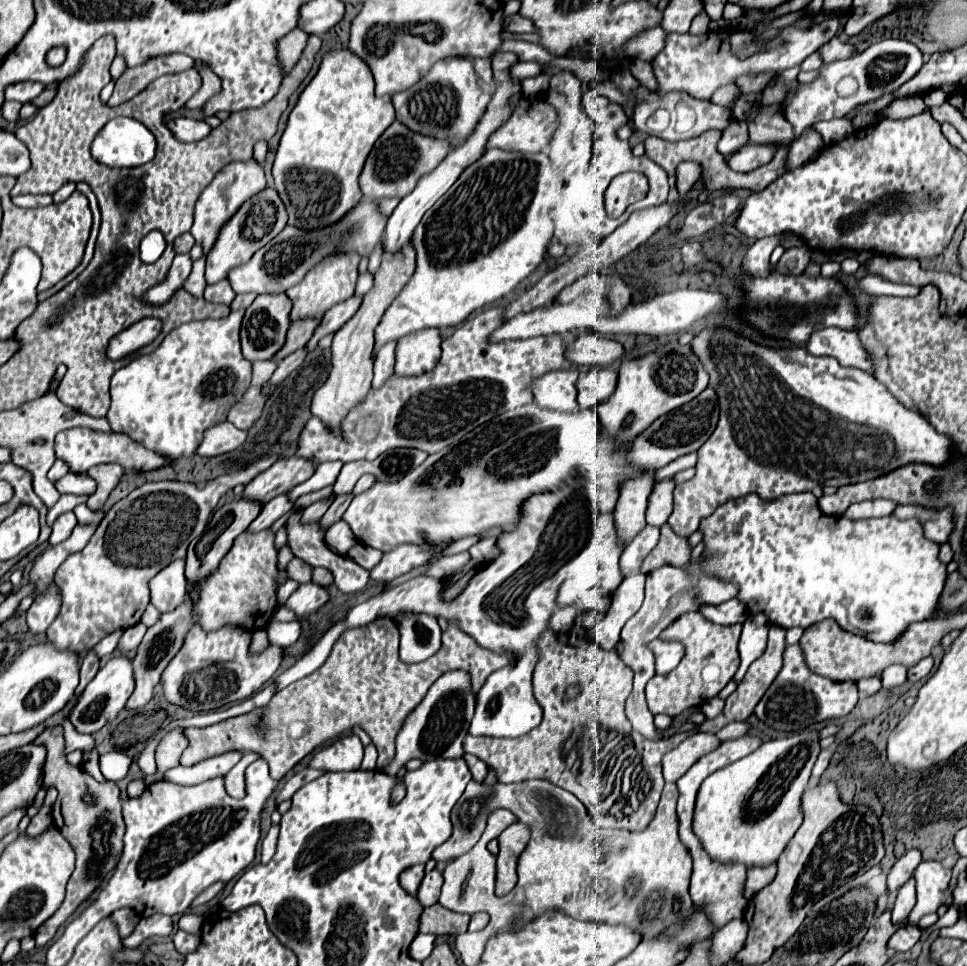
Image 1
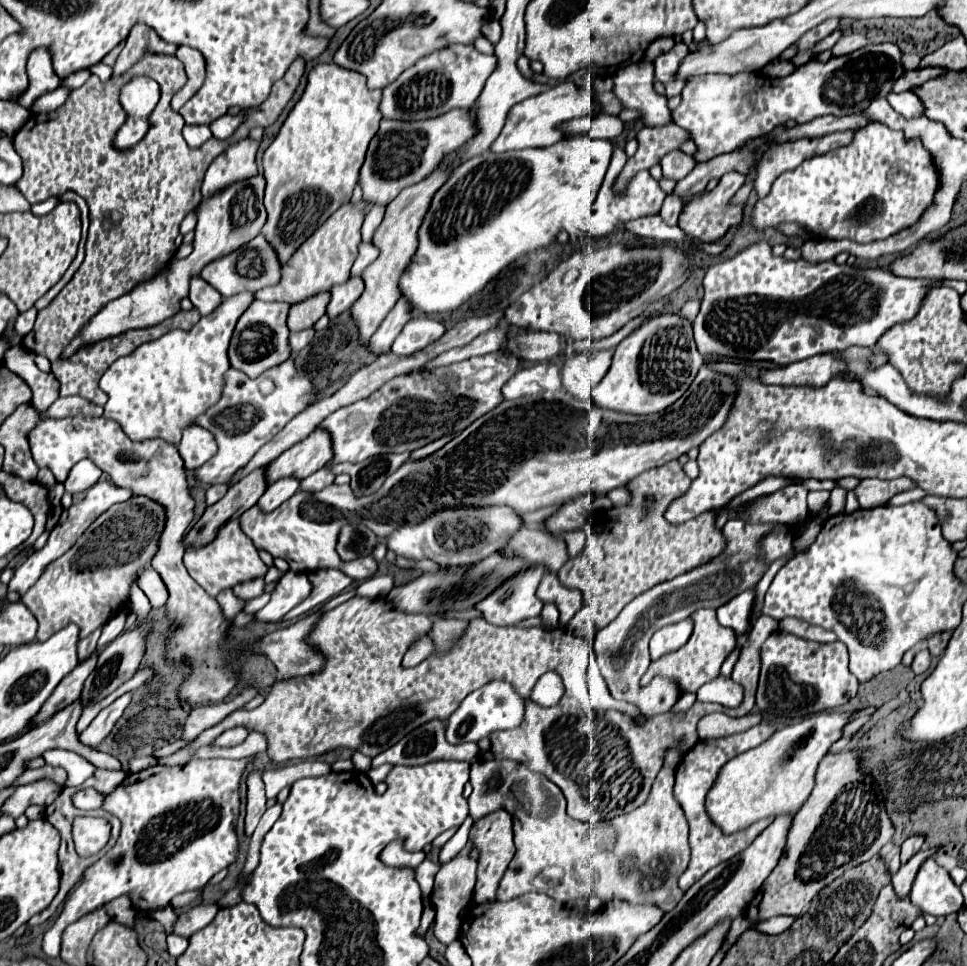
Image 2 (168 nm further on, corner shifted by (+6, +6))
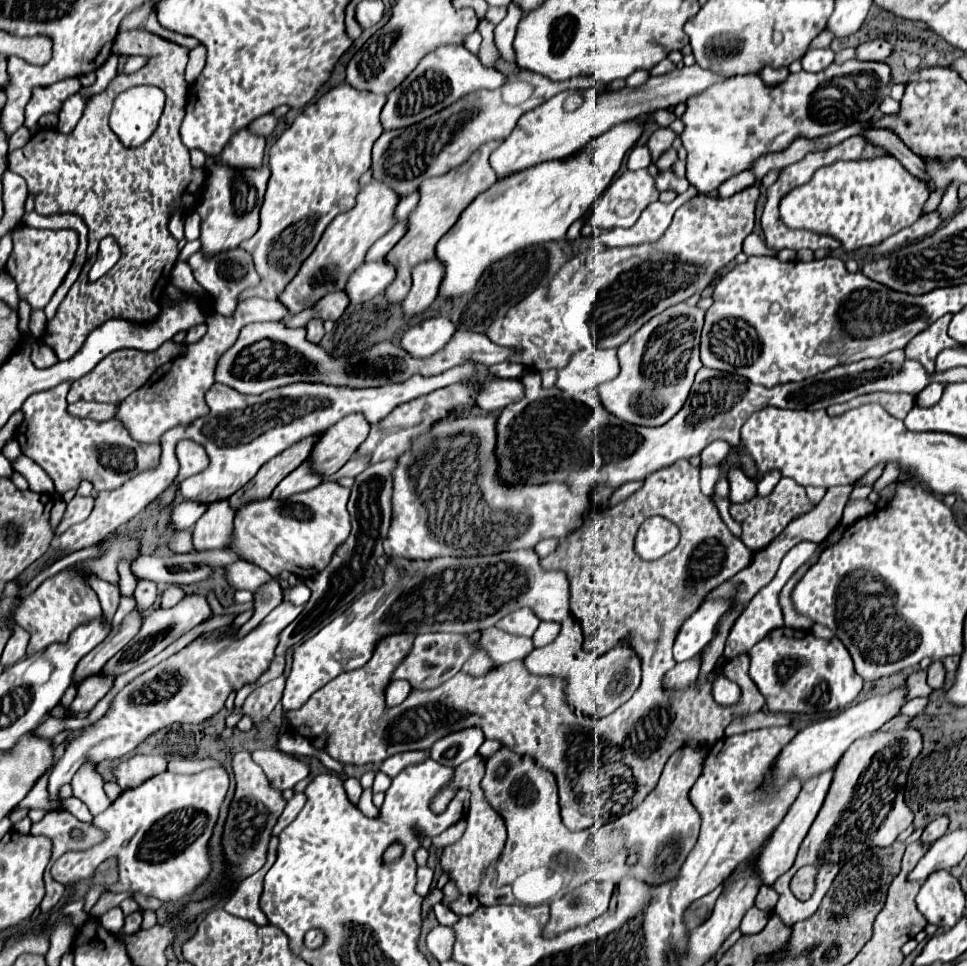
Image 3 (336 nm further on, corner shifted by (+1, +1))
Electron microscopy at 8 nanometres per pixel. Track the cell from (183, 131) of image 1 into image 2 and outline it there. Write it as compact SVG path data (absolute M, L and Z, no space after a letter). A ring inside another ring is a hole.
M186 124L182 128L182 134L184 134L184 140L188 142L188 146L192 146L192 148L202 146L212 136L210 128L204 124Z

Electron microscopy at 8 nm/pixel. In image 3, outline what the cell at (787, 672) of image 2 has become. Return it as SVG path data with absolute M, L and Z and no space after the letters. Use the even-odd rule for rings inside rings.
M779 627L755 643L749 649L749 657L749 675L773 713L837 711L849 705L863 687L863 679L855 675L849 651L837 637L817 639L809 631Z

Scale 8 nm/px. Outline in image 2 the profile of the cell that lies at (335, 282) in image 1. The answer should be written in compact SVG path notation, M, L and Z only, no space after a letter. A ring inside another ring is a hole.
M344 204L338 208L284 264L284 278L270 288L262 288L256 296L278 296L288 304L304 302L310 296L328 292L334 284L344 284L350 278L350 268L358 256L360 244L360 226L364 220L364 204Z

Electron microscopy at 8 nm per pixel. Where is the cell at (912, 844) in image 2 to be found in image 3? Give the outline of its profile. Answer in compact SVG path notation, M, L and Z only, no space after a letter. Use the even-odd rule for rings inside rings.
M937 817L935 821L931 821L931 823L925 827L925 831L923 831L923 835L921 835L921 841L927 843L927 845L935 843L941 835L947 833L947 827L949 827L949 819L947 819L947 817Z

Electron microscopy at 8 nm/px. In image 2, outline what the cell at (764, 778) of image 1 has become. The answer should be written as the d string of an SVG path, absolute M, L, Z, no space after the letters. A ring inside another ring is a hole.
M822 711L815 715L776 730L766 742L738 754L720 768L720 774L706 794L706 812L724 834L746 830L762 818L790 816L808 800L818 762L830 744L840 738L842 726L850 720L850 712Z

